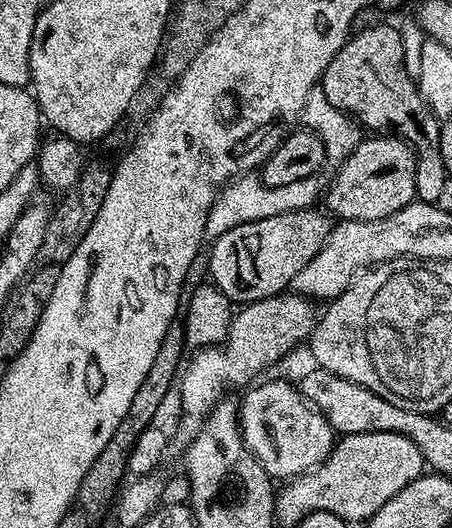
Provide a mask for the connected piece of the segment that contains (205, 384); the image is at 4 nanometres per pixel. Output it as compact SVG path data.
M285 292L274 298L263 298L241 305L233 313L228 336L223 343L197 349L193 353L196 355L187 359L178 378L180 410L184 415L176 426L176 434L181 438L181 443L192 441L192 437L203 426L204 419L231 391L228 390L231 386L247 387L255 383L267 366L286 357L299 342L307 343L311 339L312 330L318 321L317 311L312 311L311 304L313 305L307 297L295 292Z

